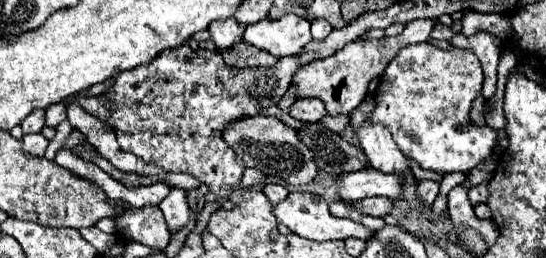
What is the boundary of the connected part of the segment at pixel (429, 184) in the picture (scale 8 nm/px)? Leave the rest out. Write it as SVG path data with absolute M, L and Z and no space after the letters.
M419 180L419 194L427 204L433 204L439 194L439 182L433 180Z

